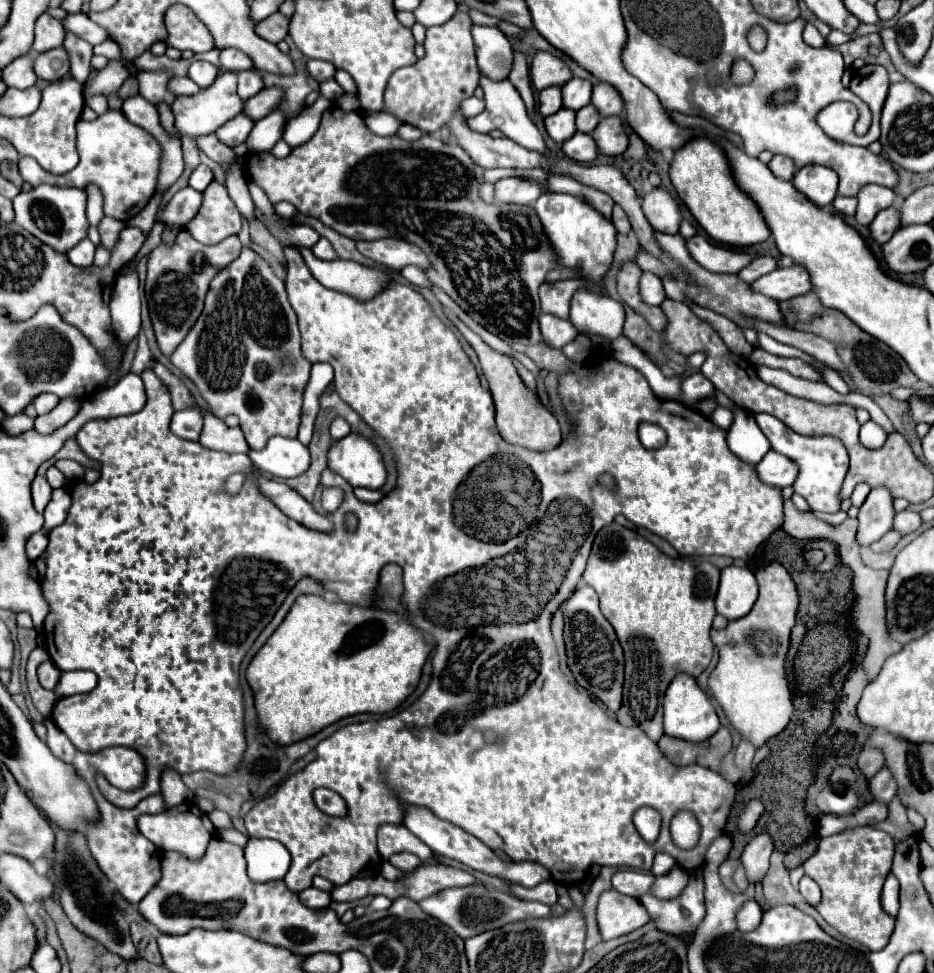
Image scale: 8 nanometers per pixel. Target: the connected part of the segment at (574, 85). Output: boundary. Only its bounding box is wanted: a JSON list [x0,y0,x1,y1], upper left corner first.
[562,78,592,110]

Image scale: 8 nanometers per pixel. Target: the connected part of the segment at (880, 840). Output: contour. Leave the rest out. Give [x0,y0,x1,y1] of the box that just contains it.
[802,826,894,950]

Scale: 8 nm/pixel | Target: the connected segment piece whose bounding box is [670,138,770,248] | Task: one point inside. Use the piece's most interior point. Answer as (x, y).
(699, 171)

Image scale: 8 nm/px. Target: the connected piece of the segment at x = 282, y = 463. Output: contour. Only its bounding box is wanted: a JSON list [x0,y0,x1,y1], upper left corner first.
[248,436,310,478]

